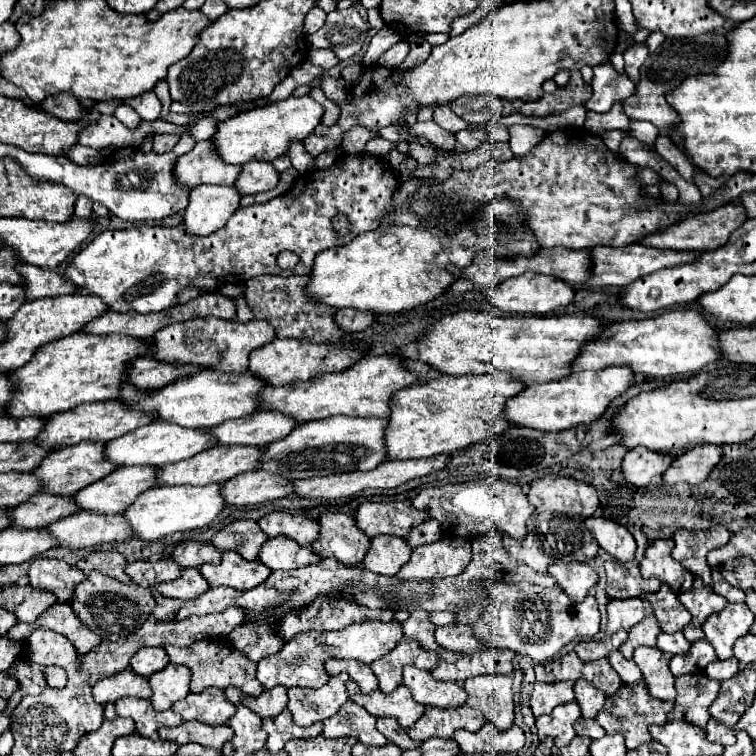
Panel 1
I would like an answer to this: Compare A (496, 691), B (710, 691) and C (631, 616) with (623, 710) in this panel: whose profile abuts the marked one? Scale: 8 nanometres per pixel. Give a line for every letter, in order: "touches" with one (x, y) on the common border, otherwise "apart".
A: apart
B: touches (670, 711)
C: apart

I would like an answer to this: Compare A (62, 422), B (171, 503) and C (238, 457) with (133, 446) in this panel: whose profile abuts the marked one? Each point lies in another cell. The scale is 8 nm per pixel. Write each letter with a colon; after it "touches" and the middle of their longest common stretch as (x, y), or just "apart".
A: touches (128, 431)
B: apart
C: touches (186, 458)

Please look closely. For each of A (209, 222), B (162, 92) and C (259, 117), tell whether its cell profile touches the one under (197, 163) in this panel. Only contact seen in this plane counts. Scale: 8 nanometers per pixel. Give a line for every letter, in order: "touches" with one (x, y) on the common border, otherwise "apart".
A: touches (211, 184)
B: apart
C: touches (220, 157)

